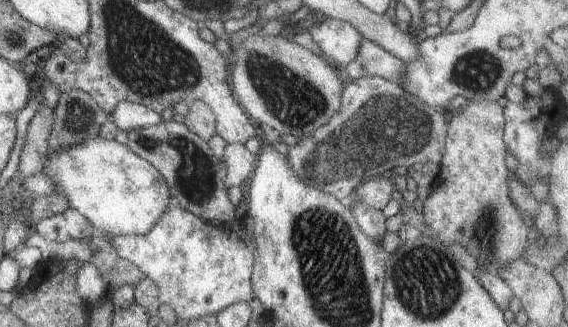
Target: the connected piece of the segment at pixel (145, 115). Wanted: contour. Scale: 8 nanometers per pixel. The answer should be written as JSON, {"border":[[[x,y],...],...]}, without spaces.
{"border":[[[130,101],[119,102],[108,115],[118,130],[126,132],[157,125],[163,121],[160,113]]]}

